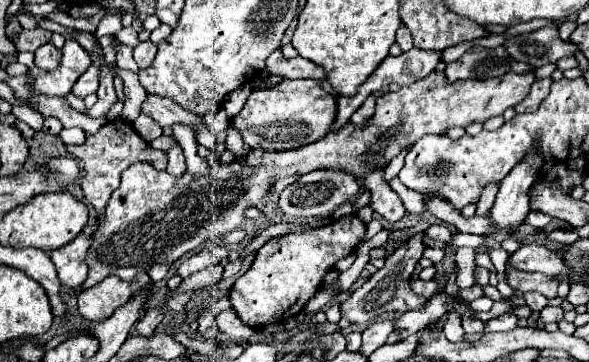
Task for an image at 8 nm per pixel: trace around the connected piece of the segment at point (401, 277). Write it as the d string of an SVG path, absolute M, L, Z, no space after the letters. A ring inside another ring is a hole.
M423 232L411 236L405 244L401 244L391 256L385 258L385 266L377 270L363 286L359 286L345 302L341 302L341 316L349 320L351 324L371 324L375 318L387 314L387 312L407 312L407 310L417 310L425 304L423 296L417 296L409 288L411 274L421 258L423 252Z

